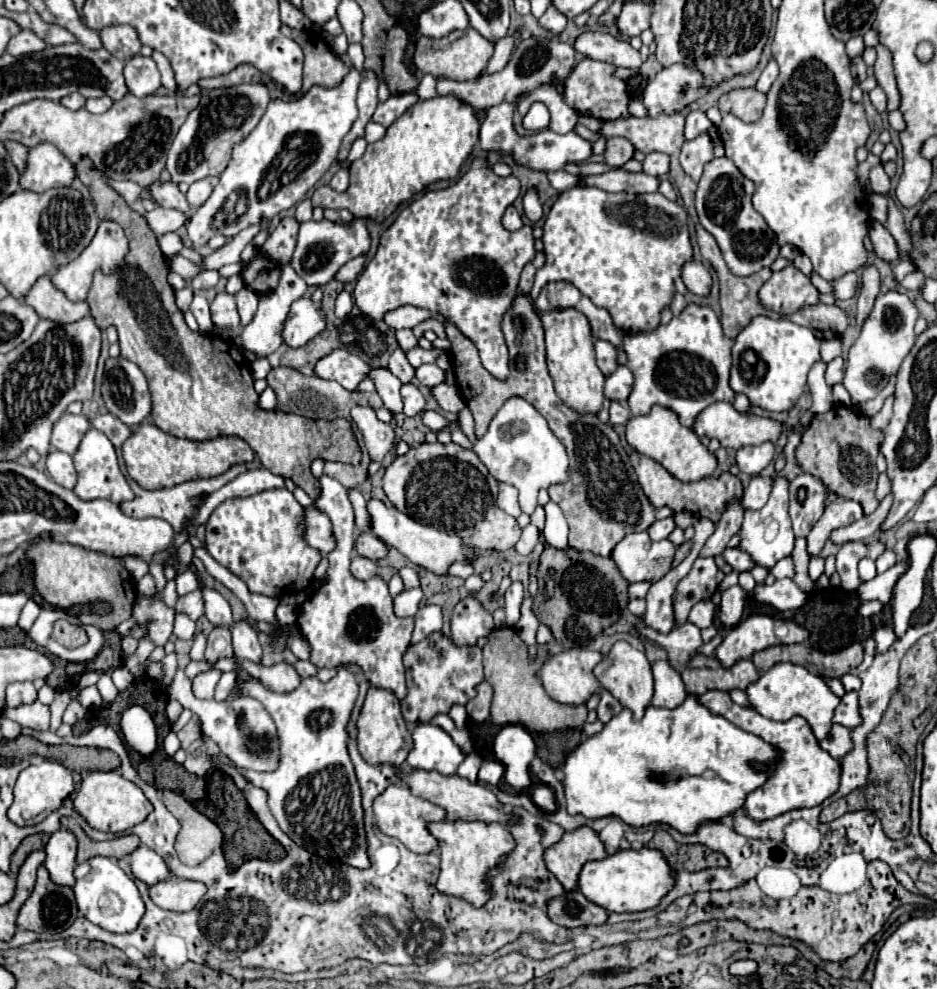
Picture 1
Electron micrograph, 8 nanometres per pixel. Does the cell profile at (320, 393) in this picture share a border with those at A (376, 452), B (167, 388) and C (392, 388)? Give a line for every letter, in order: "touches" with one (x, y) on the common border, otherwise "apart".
A: touches (361, 405)
B: touches (310, 417)
C: touches (380, 398)

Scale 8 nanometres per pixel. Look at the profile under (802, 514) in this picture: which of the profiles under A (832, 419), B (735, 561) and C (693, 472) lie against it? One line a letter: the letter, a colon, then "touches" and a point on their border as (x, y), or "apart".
A: touches (816, 477)
B: apart
C: apart

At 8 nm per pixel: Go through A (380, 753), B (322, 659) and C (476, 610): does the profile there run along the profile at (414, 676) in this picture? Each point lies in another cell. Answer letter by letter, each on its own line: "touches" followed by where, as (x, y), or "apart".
A: touches (402, 715)
B: touches (405, 673)
C: touches (460, 645)

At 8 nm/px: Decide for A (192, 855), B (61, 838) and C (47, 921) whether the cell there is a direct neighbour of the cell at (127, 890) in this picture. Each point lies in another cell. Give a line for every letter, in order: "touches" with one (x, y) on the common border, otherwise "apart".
A: apart
B: touches (74, 875)
C: touches (75, 901)

